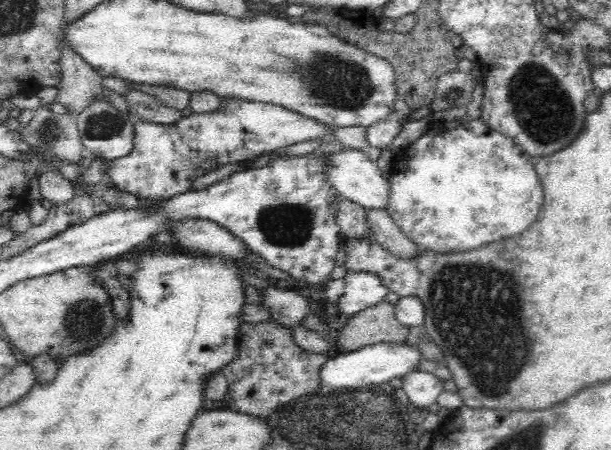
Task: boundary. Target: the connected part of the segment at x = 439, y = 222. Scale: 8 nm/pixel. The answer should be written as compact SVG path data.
M481 118L467 119L453 126L447 124L447 134L441 128L431 128L416 142L395 153L389 176L391 205L385 211L422 251L463 253L513 238L537 220L543 206L543 183L535 169L537 160L538 157L527 154L514 139L491 129Z

